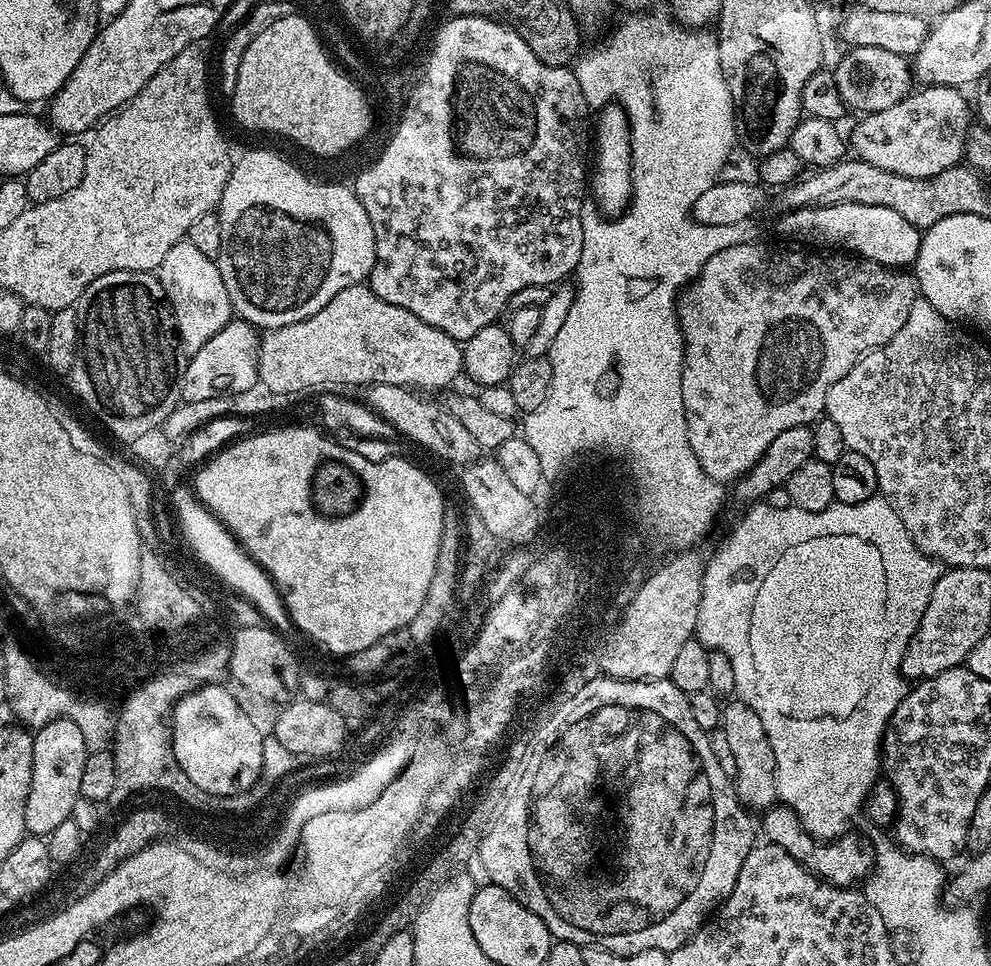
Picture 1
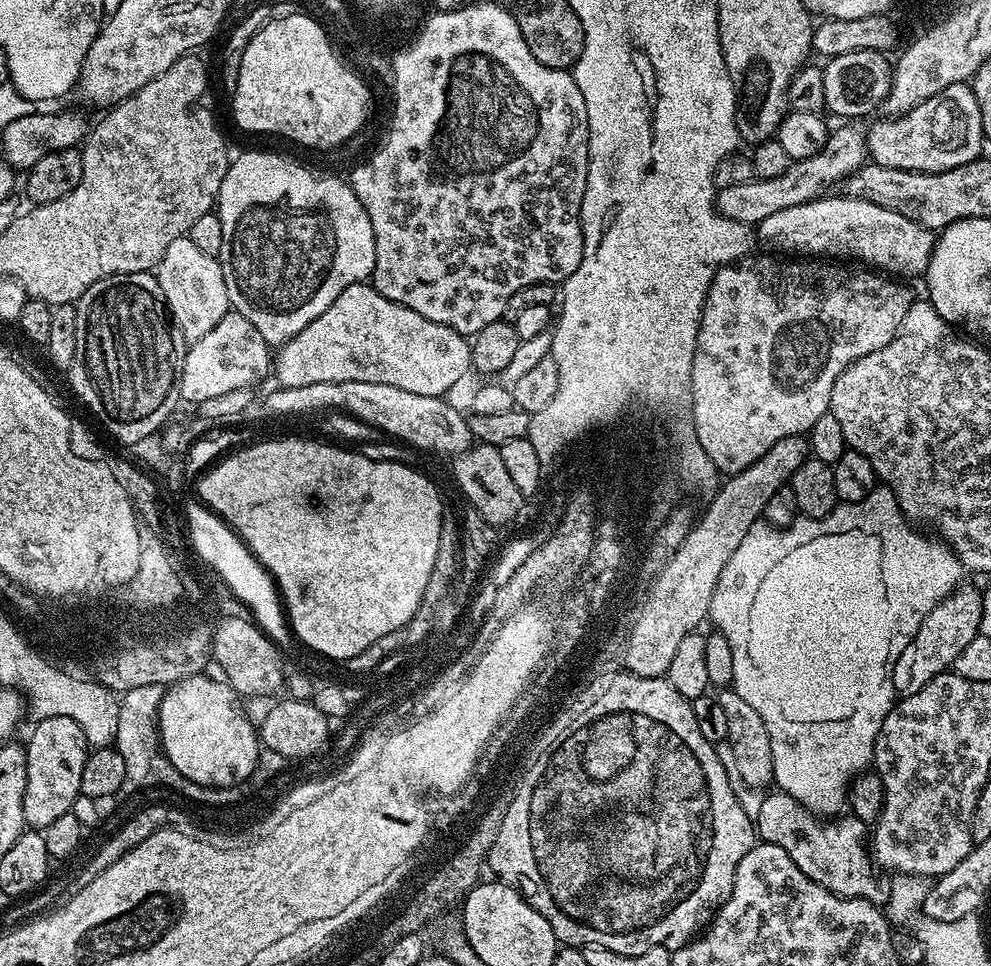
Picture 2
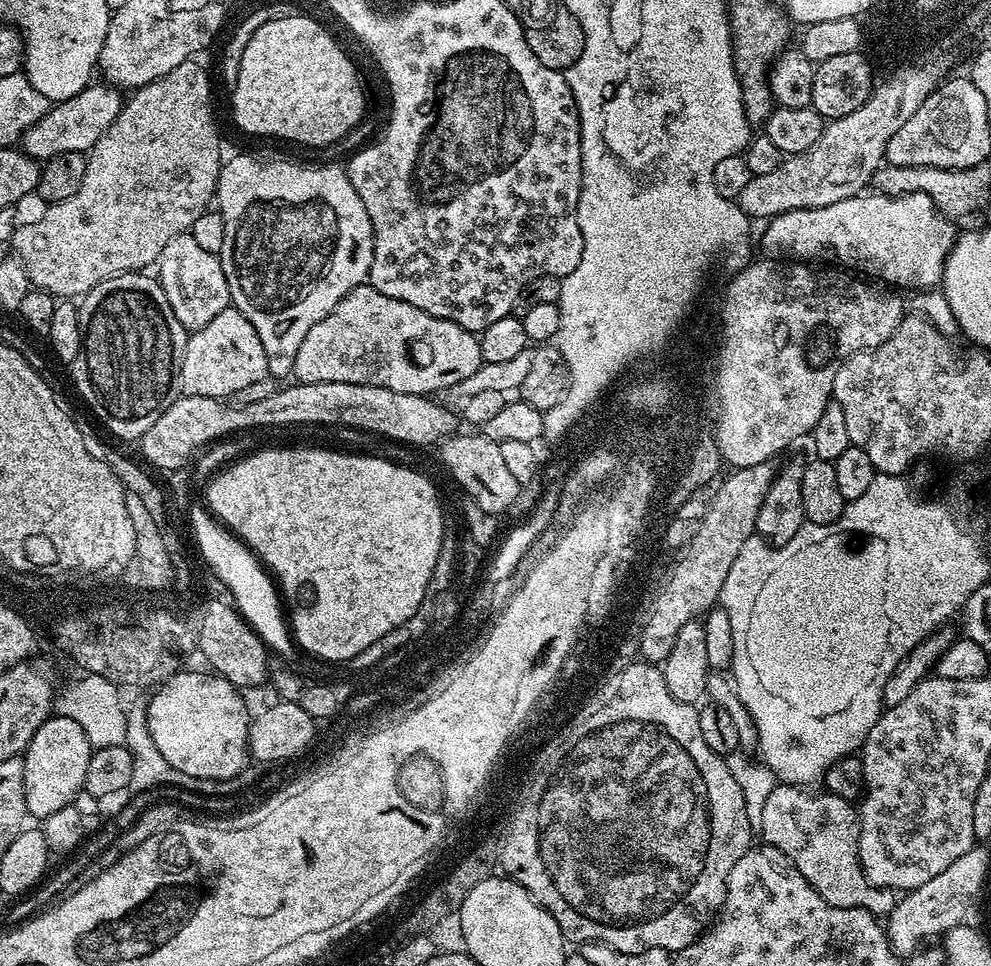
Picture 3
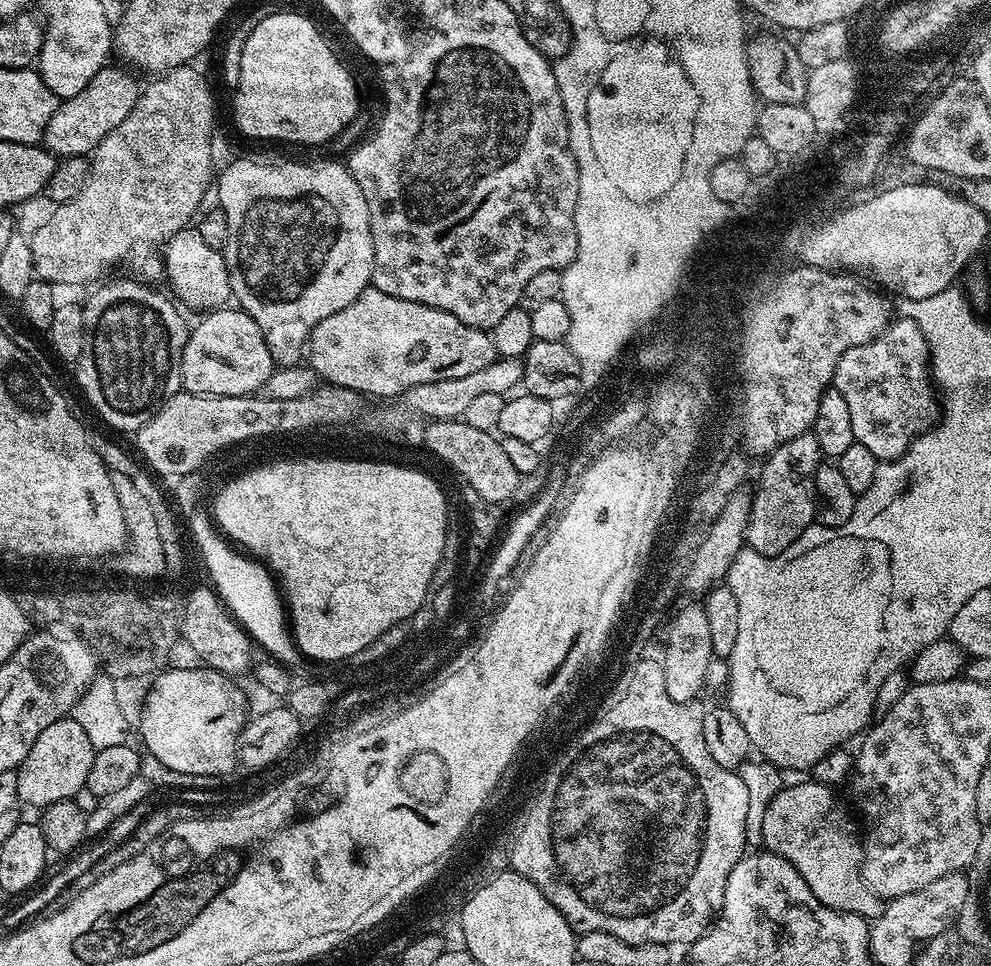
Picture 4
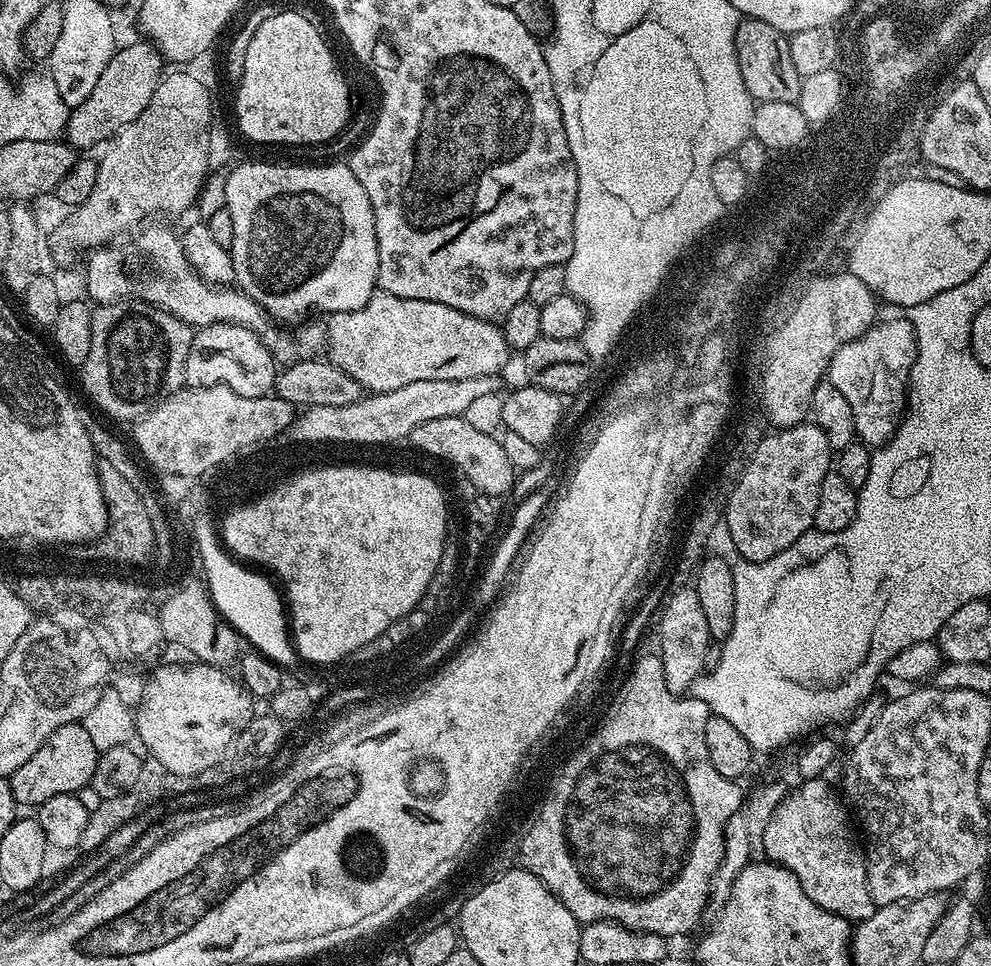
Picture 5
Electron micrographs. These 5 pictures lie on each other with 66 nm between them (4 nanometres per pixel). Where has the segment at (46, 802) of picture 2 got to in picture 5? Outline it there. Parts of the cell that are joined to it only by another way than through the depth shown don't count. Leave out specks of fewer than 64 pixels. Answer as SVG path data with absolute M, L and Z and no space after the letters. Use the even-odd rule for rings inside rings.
M83 723L58 726L58 730L54 730L54 734L50 734L50 738L46 738L46 742L38 746L38 750L34 750L30 759L18 766L18 770L14 770L10 783L17 805L39 806L46 802L46 798L54 798L57 794L81 792L92 783L94 766L100 754L101 749L94 746L94 741L90 739L90 734L86 734Z

